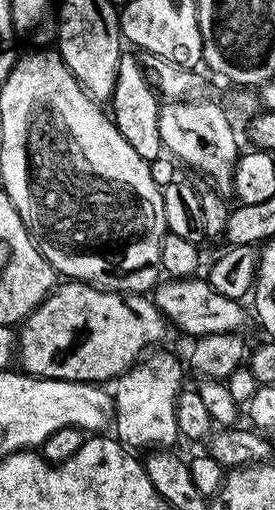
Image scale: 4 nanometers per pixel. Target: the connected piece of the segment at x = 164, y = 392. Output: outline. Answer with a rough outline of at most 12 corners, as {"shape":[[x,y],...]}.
{"shape":[[145,354],[114,380],[114,435],[172,449],[186,367]]}

